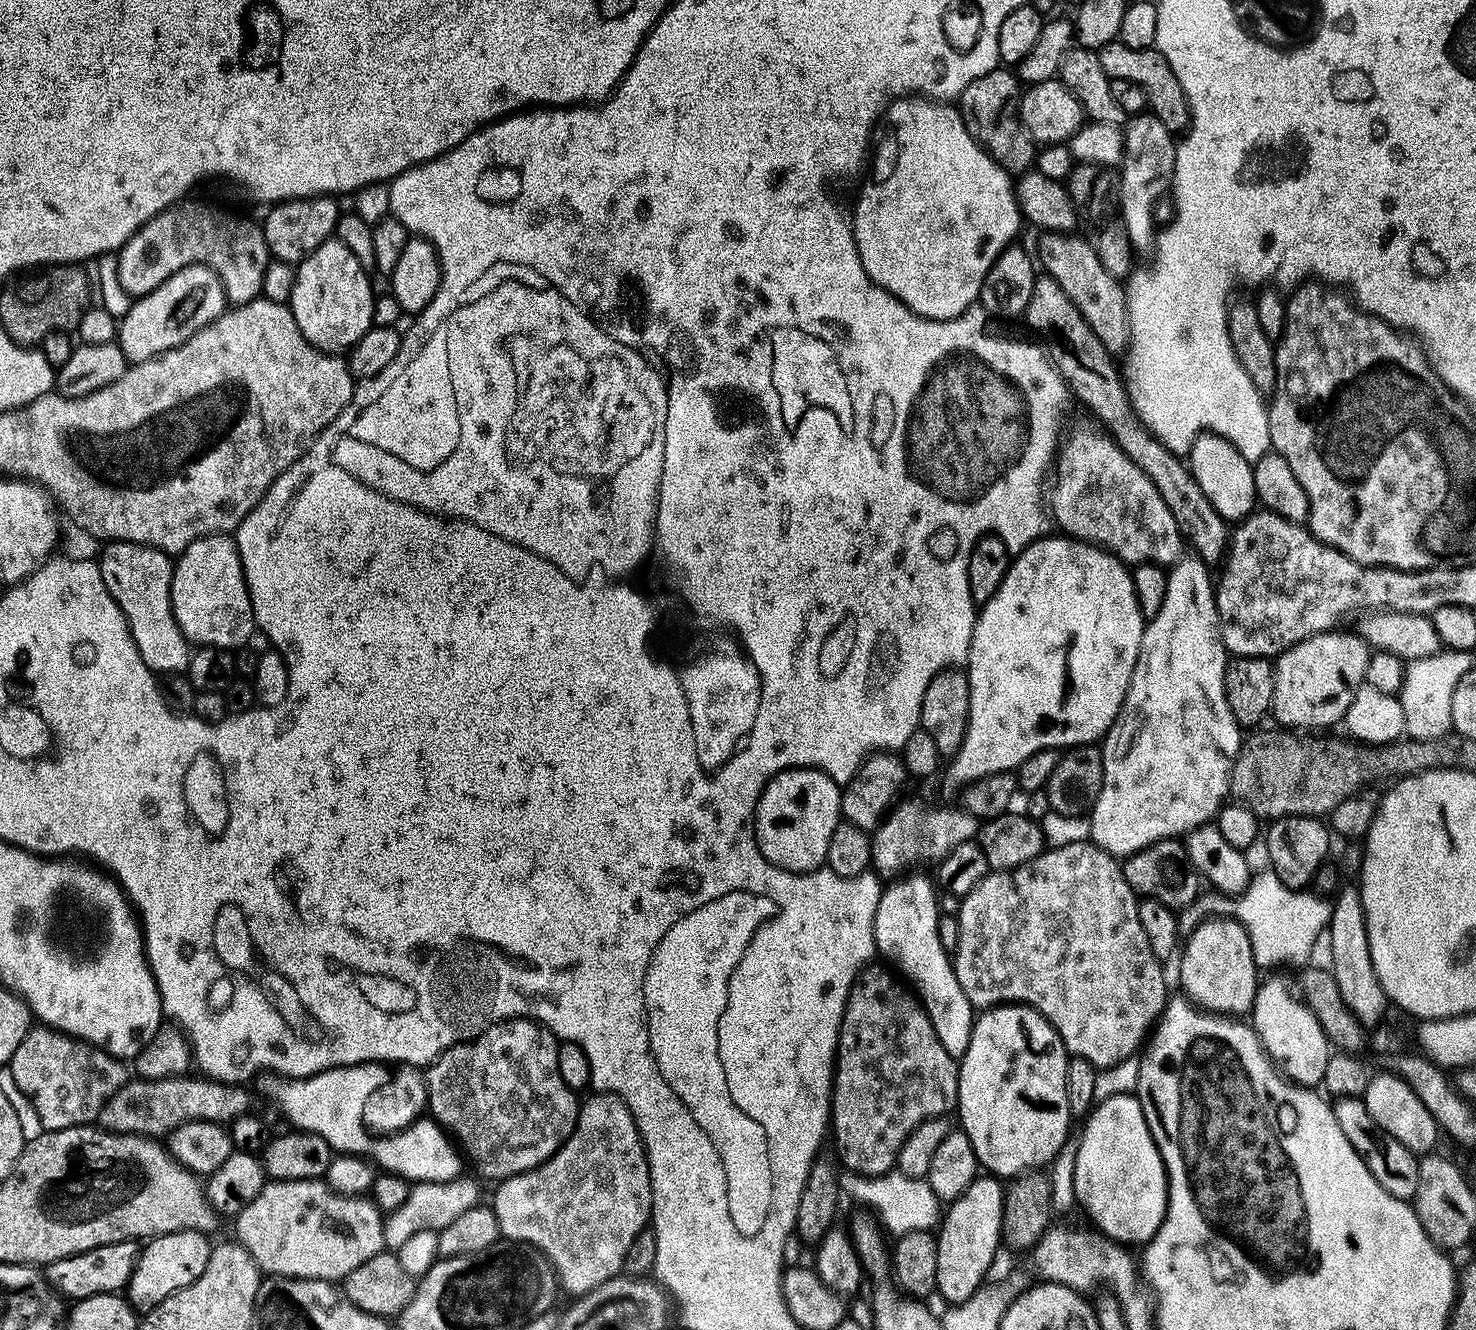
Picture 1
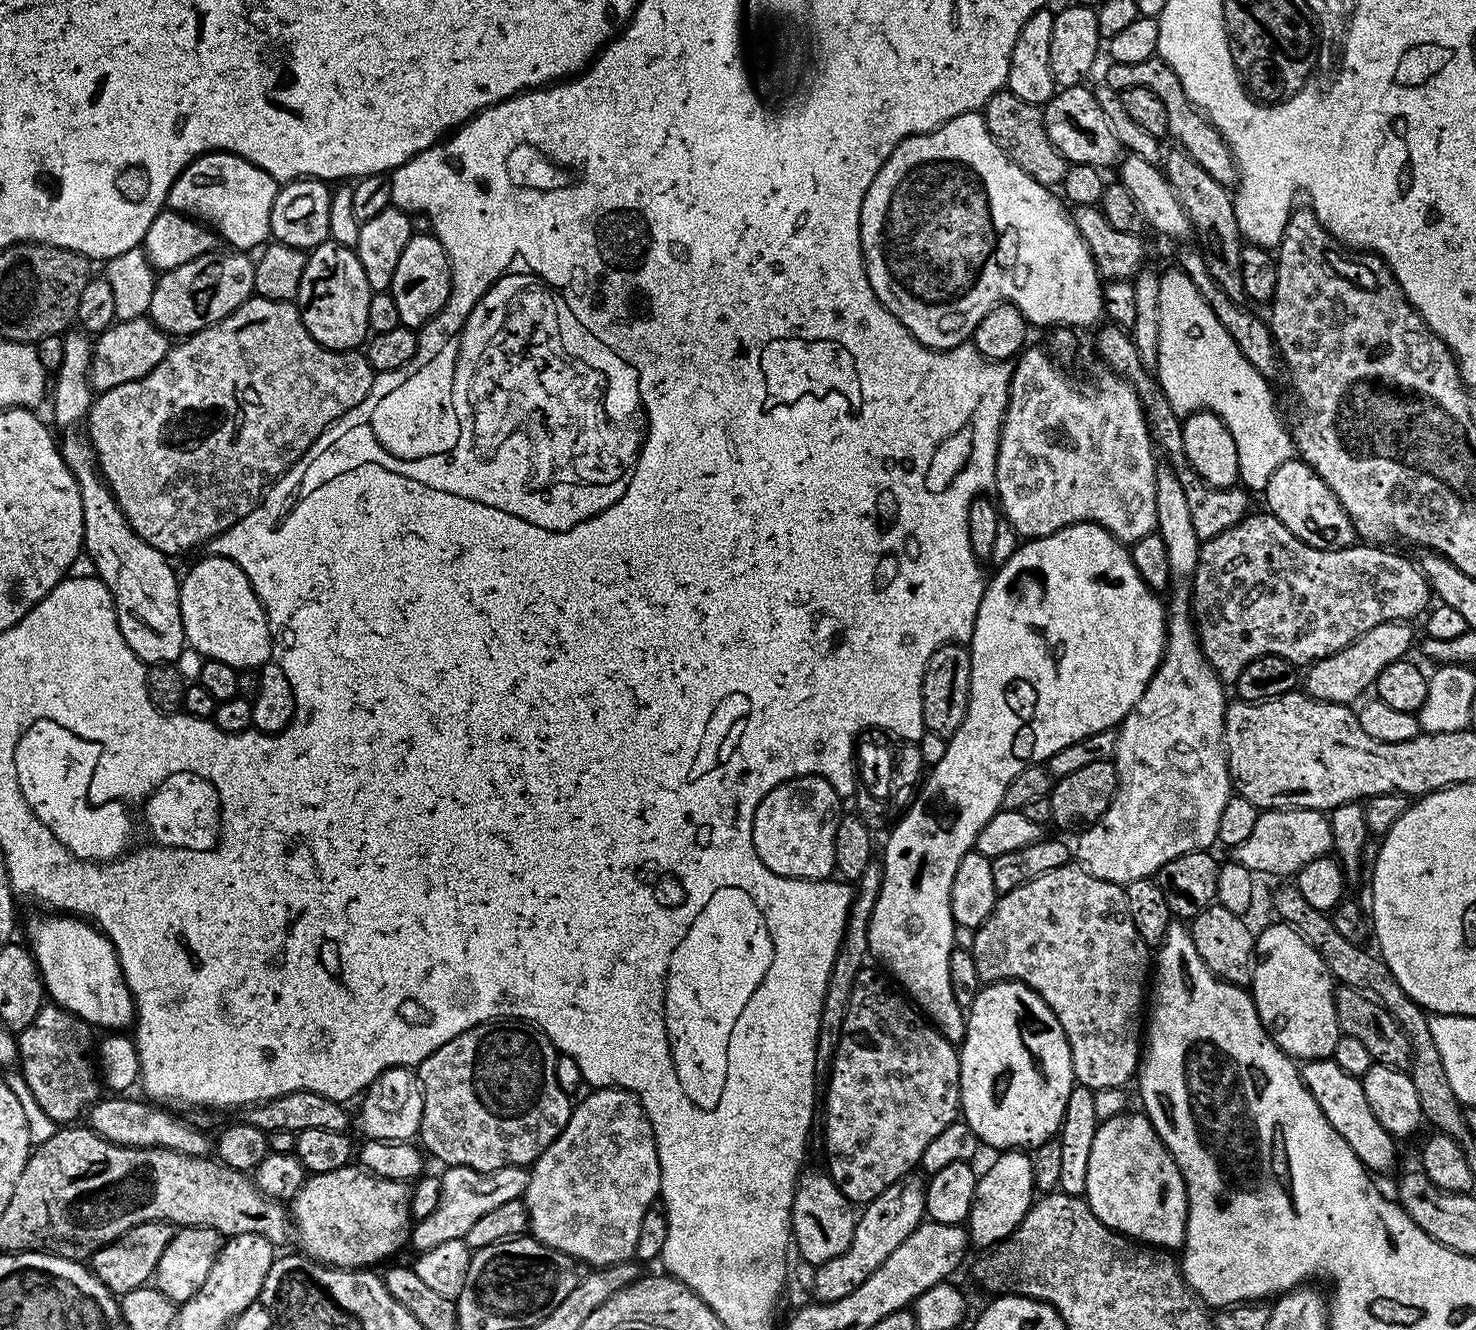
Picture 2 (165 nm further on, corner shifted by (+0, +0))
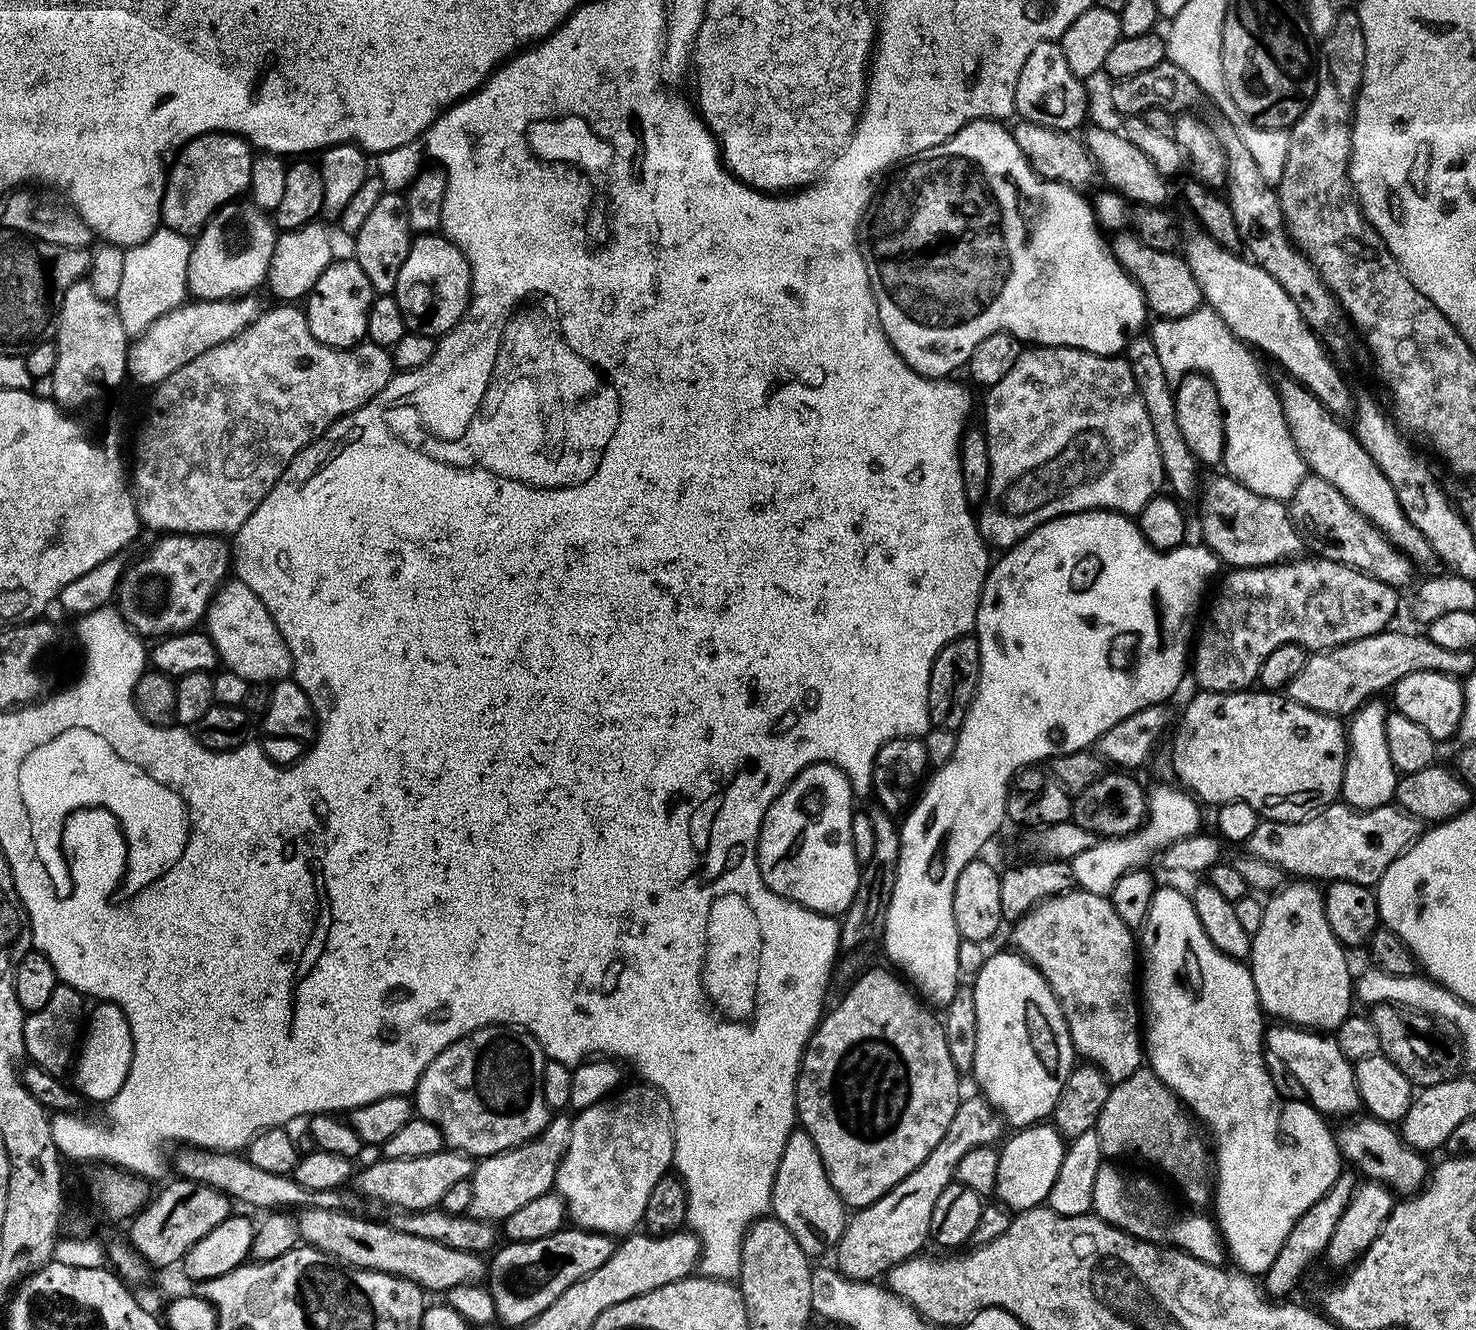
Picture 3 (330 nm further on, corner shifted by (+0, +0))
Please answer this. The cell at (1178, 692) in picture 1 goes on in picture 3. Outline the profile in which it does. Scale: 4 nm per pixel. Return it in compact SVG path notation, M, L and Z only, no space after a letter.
M1156 788L1153 792L1151 789L1147 793L1148 810L1139 832L1132 832L1128 836L1097 839L1093 848L1074 857L1070 863L1072 879L1077 889L1090 894L1111 897L1114 882L1118 882L1122 874L1132 872L1135 868L1145 867L1149 863L1147 860L1155 861L1160 853L1174 842L1187 836L1195 836L1201 831L1201 805L1196 797L1187 791L1173 788Z

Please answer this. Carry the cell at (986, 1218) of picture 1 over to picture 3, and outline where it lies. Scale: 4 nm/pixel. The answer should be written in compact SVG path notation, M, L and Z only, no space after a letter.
M1048 1122L1033 1124L1011 1134L1013 1136L1008 1141L1003 1141L1004 1148L999 1149L994 1196L1005 1208L1018 1213L1043 1205L1047 1201L1050 1186L1054 1186L1054 1178L1058 1178L1058 1166L1062 1166L1066 1141L1059 1130Z

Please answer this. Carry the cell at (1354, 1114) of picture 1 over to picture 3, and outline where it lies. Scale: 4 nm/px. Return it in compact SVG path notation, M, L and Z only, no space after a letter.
M1283 1022L1269 1027L1266 1032L1266 1048L1288 1067L1288 1072L1300 1083L1305 1092L1307 1103L1325 1117L1344 1116L1352 1118L1361 1111L1362 1105L1358 1094L1356 1069L1353 1061L1347 1060L1338 1050L1335 1039L1331 1035L1321 1034L1315 1030L1298 1028Z

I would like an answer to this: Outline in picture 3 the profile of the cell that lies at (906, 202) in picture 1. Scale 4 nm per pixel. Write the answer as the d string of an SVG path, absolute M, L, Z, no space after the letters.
M975 120L962 126L962 130L958 130L958 134L954 134L946 142L930 146L911 160L905 160L887 177L888 185L886 180L866 224L864 261L868 267L874 302L878 306L880 325L884 327L886 338L898 355L918 374L929 378L948 378L956 374L952 372L959 368L961 371L967 365L970 354L974 354L974 346L978 346L978 342L982 342L982 338L989 334L1009 332L1028 346L1081 348L1099 356L1120 356L1127 349L1129 340L1150 320L1148 304L1144 301L1142 290L1116 260L1111 243L1096 223L1093 205L1081 193L1067 188L1065 184L1041 178L1029 166L1022 150L1018 150L1018 142L1014 142L1011 131L1004 127L999 120Z

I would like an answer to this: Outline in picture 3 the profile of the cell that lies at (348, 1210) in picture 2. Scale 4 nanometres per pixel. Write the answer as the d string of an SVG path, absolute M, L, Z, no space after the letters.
M455 1150L426 1154L426 1158L377 1158L360 1176L360 1192L380 1204L396 1204L392 1206L406 1212L421 1212L439 1206L442 1194L457 1182L469 1179L473 1167L473 1157Z

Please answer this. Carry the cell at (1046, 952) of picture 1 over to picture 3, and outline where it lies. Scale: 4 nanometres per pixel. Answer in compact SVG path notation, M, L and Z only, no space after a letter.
M1083 890L1061 892L1058 896L1048 897L1048 899L1043 900L1041 904L1035 904L1024 917L1015 921L1015 923L1011 925L1011 928L1011 947L1039 970L1042 974L1042 978L1046 978L1050 990L1056 996L1062 1014L1066 1018L1066 1026L1068 1027L1068 1033L1072 1039L1072 1047L1075 1055L1079 1057L1081 1061L1095 1064L1096 1067L1104 1071L1109 1081L1115 1082L1122 1078L1130 1078L1130 1074L1134 1074L1134 1070L1138 1070L1142 1067L1142 1061L1146 1056L1142 1047L1142 1008L1138 1003L1138 940L1134 935L1133 929L1128 928L1126 922L1122 922L1122 918L1118 918L1118 914L1114 914L1114 906L1112 905L1111 899L1107 896L1090 894Z

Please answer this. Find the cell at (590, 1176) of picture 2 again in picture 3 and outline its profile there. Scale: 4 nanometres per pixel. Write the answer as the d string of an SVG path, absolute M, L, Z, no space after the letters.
M635 1083L629 1088L621 1087L589 1108L579 1109L576 1116L571 1117L570 1146L566 1146L554 1185L556 1195L564 1200L567 1219L575 1227L613 1238L623 1238L641 1227L650 1190L654 1190L658 1178L662 1178L674 1164L672 1152L676 1149L676 1137L670 1102L666 1102L651 1084Z

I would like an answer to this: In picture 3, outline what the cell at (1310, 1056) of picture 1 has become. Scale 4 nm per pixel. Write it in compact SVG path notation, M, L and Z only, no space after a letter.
M1292 882L1269 895L1262 926L1252 936L1250 957L1261 1009L1269 1017L1277 1016L1277 1021L1298 1028L1335 1033L1354 1005L1354 972L1348 969L1347 955L1326 922L1324 894L1315 883Z

